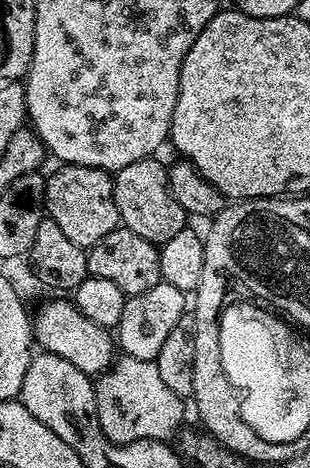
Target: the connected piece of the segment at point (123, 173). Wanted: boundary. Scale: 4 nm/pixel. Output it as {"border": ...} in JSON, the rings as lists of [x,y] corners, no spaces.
{"border":[[[150,156],[138,159],[138,163],[130,163],[130,167],[115,170],[114,203],[123,228],[135,231],[142,239],[150,239],[150,243],[159,247],[186,227],[186,214],[170,191],[165,162],[156,160],[155,156]]]}

